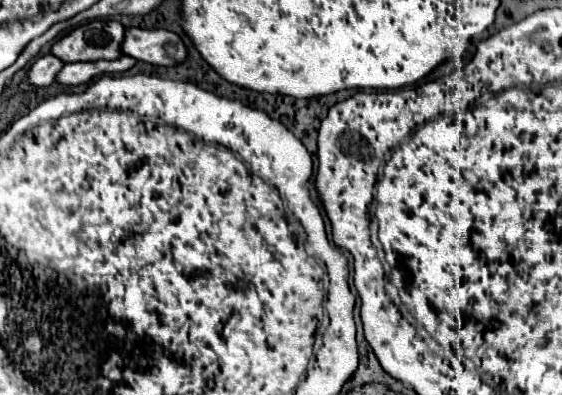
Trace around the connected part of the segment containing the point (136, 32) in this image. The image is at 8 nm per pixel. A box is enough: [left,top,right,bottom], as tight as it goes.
[123,29,187,65]

